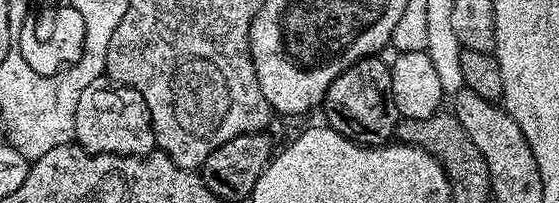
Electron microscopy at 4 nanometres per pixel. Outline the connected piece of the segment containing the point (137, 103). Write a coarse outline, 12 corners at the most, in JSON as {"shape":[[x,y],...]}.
{"shape":[[116,83],[79,95],[75,141],[88,153],[157,149],[143,95]]}

